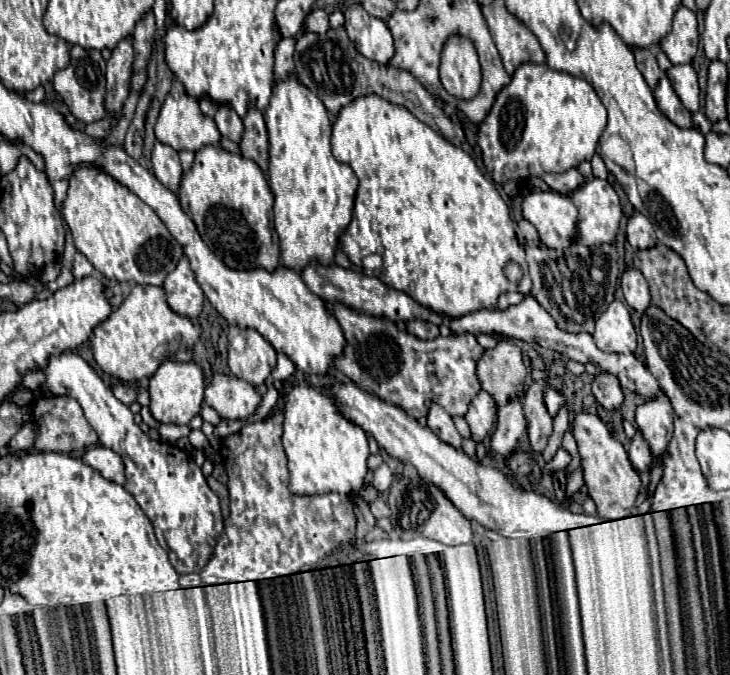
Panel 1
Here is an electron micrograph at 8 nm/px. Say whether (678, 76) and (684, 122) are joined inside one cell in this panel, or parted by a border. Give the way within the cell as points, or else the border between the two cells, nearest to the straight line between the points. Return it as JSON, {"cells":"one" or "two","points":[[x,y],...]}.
{"cells":"two","points":[[665,76],[669,79],[677,96],[681,99],[683,106],[692,113]]}

